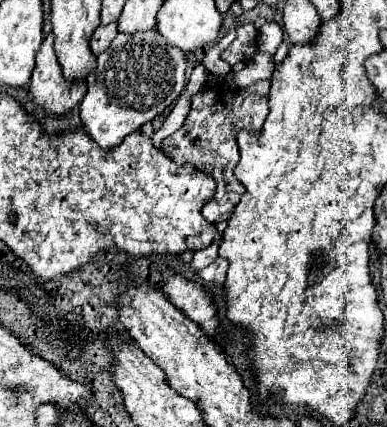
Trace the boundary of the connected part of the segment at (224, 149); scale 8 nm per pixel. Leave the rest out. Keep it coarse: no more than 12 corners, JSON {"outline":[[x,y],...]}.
{"outline":[[270,81],[192,95],[184,125],[162,141],[178,165],[216,181],[202,215],[228,221],[244,195],[232,175],[236,135],[260,131]]}

